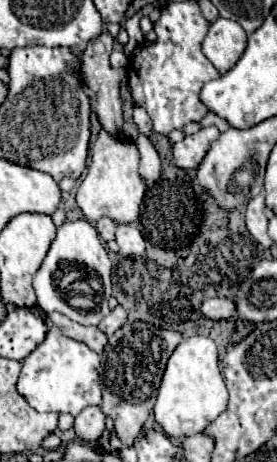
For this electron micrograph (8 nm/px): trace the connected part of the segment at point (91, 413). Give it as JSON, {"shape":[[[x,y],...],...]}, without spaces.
{"shape":[[[89,406],[75,416],[75,434],[83,442],[97,442],[105,430],[105,414],[99,406]]]}

